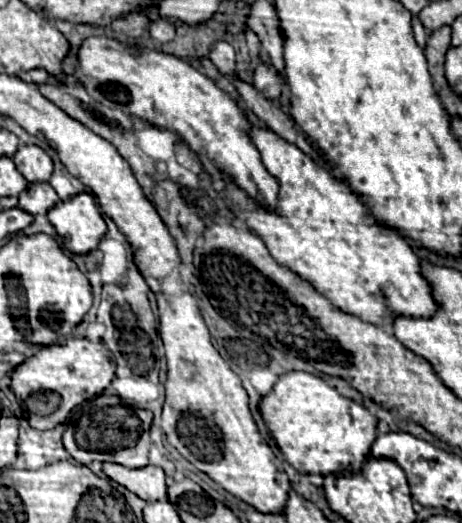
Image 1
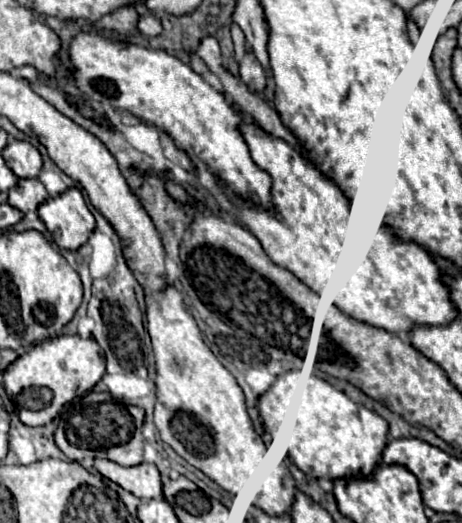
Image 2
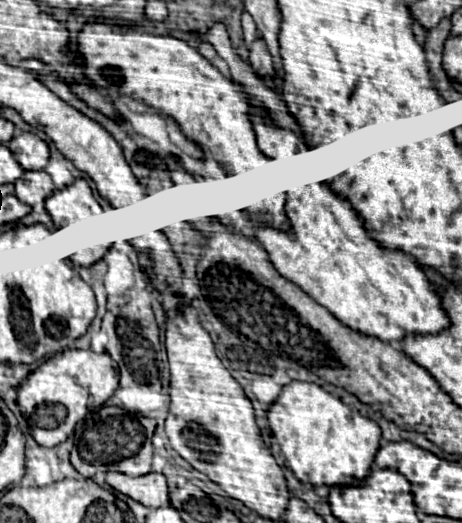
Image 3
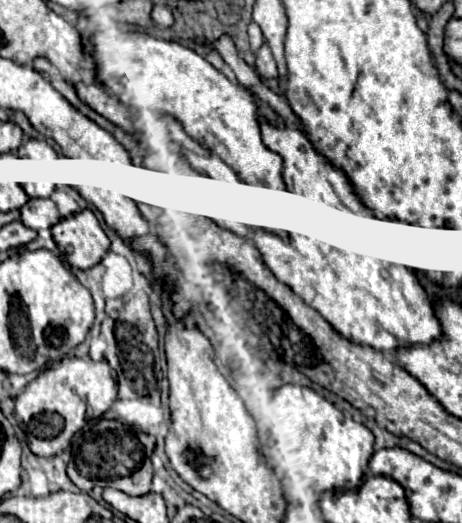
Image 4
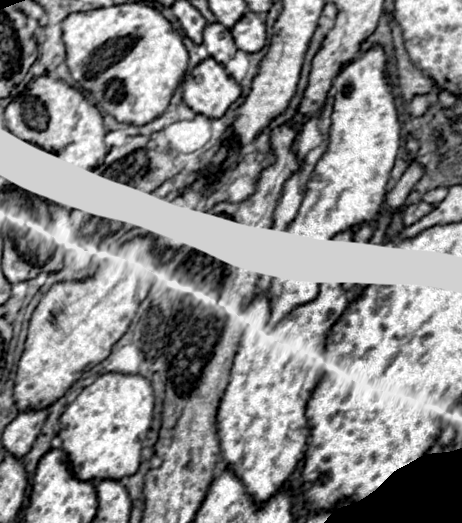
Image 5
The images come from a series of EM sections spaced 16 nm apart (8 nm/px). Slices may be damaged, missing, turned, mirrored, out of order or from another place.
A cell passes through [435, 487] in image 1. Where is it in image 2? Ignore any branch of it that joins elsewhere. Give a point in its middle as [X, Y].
[450, 485]

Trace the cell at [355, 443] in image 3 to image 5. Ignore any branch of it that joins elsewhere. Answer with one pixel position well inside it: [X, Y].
[102, 428]

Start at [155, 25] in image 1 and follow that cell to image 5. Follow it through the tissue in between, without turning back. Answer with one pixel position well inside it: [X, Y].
[419, 105]

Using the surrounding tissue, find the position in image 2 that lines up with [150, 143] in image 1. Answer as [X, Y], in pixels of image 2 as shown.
[137, 137]

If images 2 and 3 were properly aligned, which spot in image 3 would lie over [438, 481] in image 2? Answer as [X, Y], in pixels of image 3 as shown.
[429, 483]

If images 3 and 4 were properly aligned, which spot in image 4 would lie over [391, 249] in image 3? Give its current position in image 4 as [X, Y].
[385, 214]

